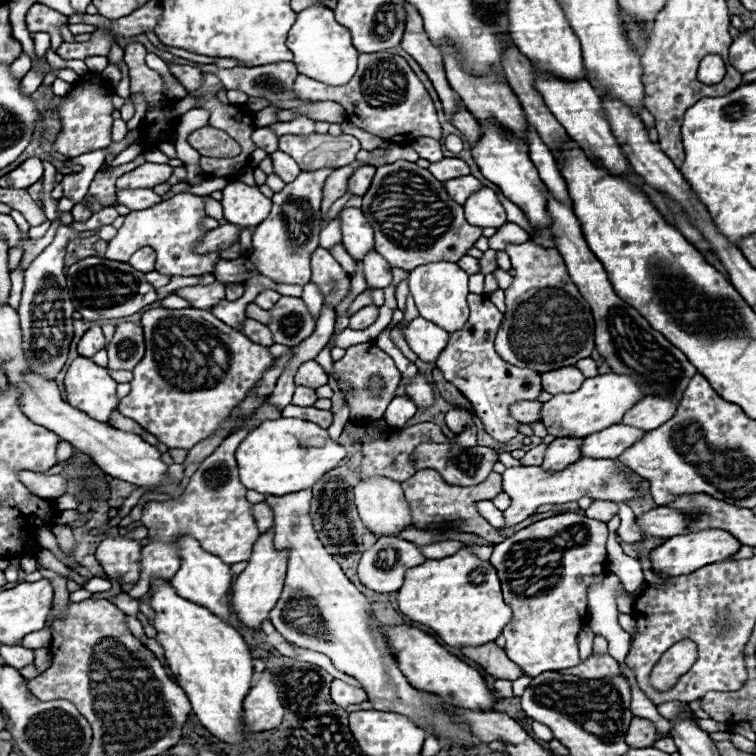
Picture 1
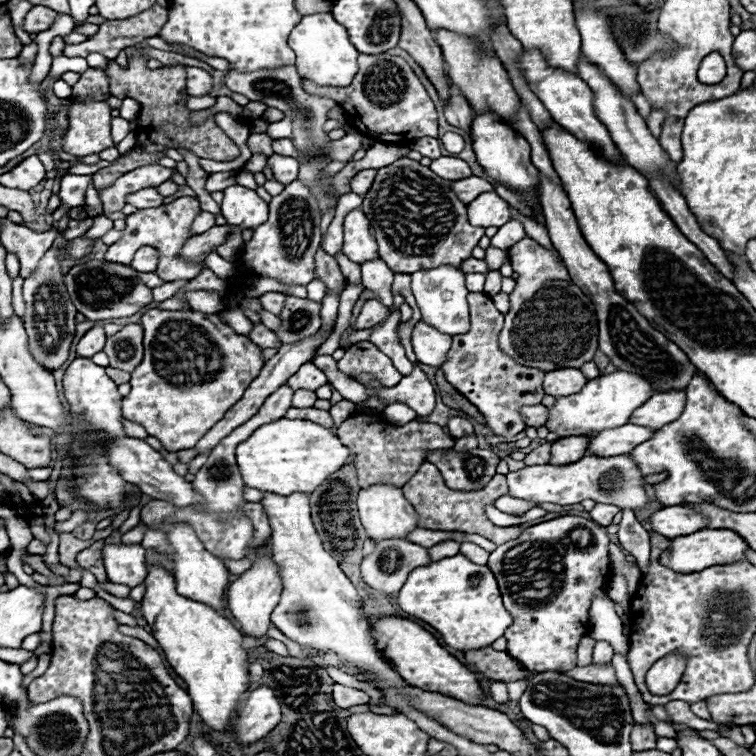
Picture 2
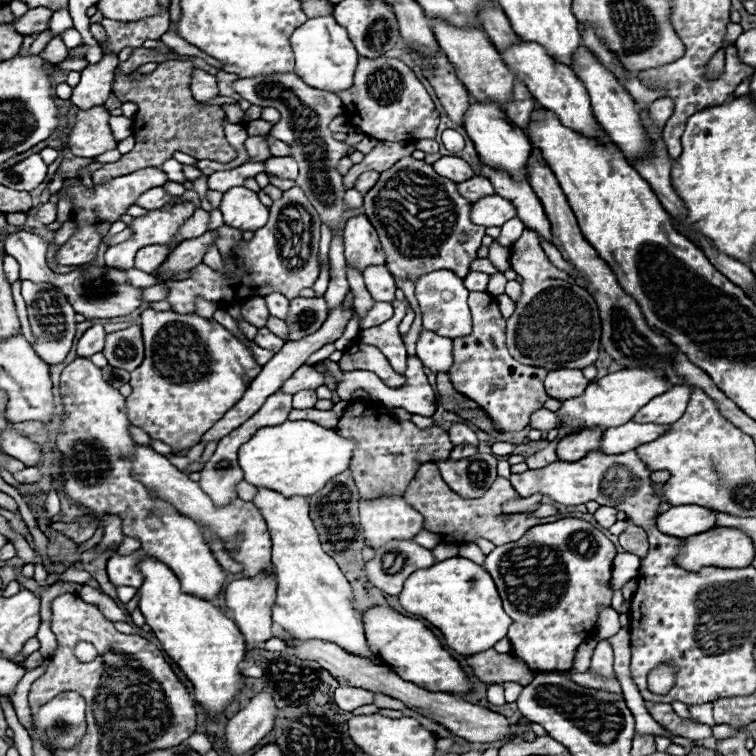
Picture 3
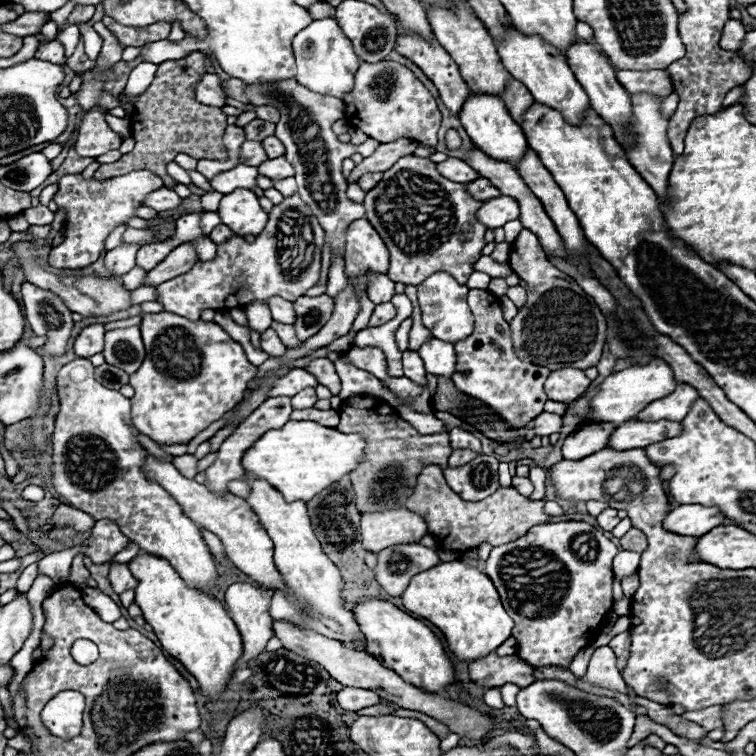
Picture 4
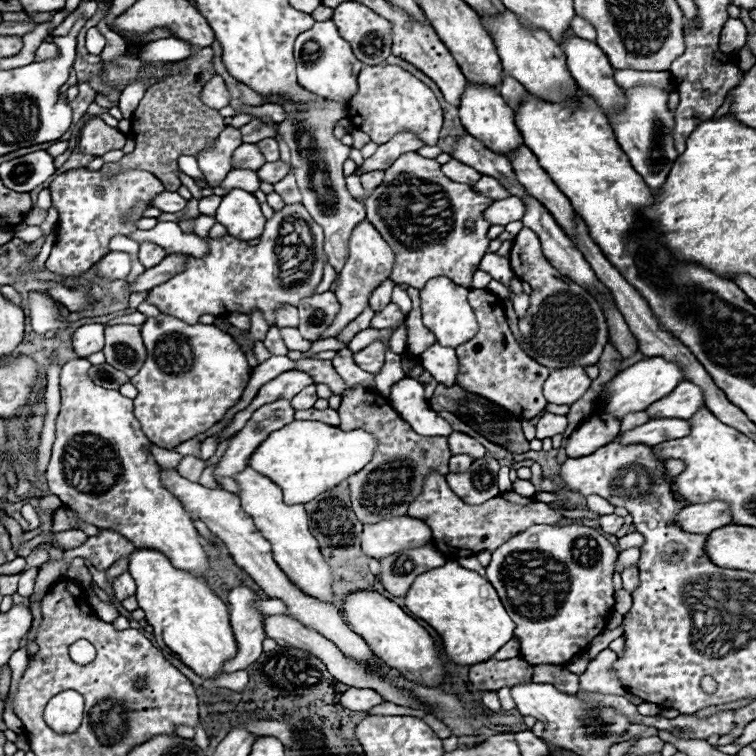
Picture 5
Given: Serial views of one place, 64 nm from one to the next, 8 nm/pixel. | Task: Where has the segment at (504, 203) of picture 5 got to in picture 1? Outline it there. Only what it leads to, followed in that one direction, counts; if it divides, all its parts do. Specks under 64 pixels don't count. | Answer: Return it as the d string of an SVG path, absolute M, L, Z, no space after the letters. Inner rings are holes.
M480 188L464 202L466 220L472 226L480 228L500 228L506 222L502 204L496 198L496 192L490 188Z

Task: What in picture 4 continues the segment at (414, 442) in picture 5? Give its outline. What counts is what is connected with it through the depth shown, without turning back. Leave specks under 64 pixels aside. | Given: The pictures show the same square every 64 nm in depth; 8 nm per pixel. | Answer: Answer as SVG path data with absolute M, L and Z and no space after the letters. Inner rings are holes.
M320 358L320 360L312 360L306 368L310 368L310 372L314 372L314 376L318 376L318 382L326 388L330 388L330 392L338 392L340 388L340 378L334 370L334 364L332 360L328 358ZM350 396L340 406L340 424L336 426L344 434L358 434L366 440L366 456L362 462L358 462L356 470L350 472L350 480L356 492L356 506L360 512L374 512L378 508L404 504L416 484L418 472L426 464L438 464L440 468L446 468L450 456L448 432L418 434L406 420L396 414L396 410L388 408L388 404L374 406L376 402L372 396Z

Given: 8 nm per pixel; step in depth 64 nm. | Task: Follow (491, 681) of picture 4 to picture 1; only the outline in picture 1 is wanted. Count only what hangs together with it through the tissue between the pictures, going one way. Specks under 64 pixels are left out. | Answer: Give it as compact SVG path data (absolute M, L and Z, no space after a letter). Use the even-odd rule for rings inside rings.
M488 642L482 646L464 646L462 654L468 656L470 660L478 662L494 678L516 680L522 676L522 670L512 660L508 660L504 648L496 646L494 642Z

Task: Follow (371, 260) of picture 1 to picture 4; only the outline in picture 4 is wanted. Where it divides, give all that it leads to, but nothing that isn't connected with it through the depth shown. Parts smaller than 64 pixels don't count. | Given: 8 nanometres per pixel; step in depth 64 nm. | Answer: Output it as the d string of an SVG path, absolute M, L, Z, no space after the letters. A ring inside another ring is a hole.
M368 272L368 296L374 304L382 304L382 300L390 300L394 296L394 282L388 278L388 274L378 274L378 272Z

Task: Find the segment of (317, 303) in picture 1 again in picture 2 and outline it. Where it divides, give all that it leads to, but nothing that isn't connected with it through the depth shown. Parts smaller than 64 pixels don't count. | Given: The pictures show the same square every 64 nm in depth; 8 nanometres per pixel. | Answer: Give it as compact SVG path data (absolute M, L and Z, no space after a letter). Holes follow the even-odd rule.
M312 280L312 282L306 286L306 290L308 290L308 298L314 300L314 302L320 302L320 300L326 296L326 286L324 286L320 280Z

